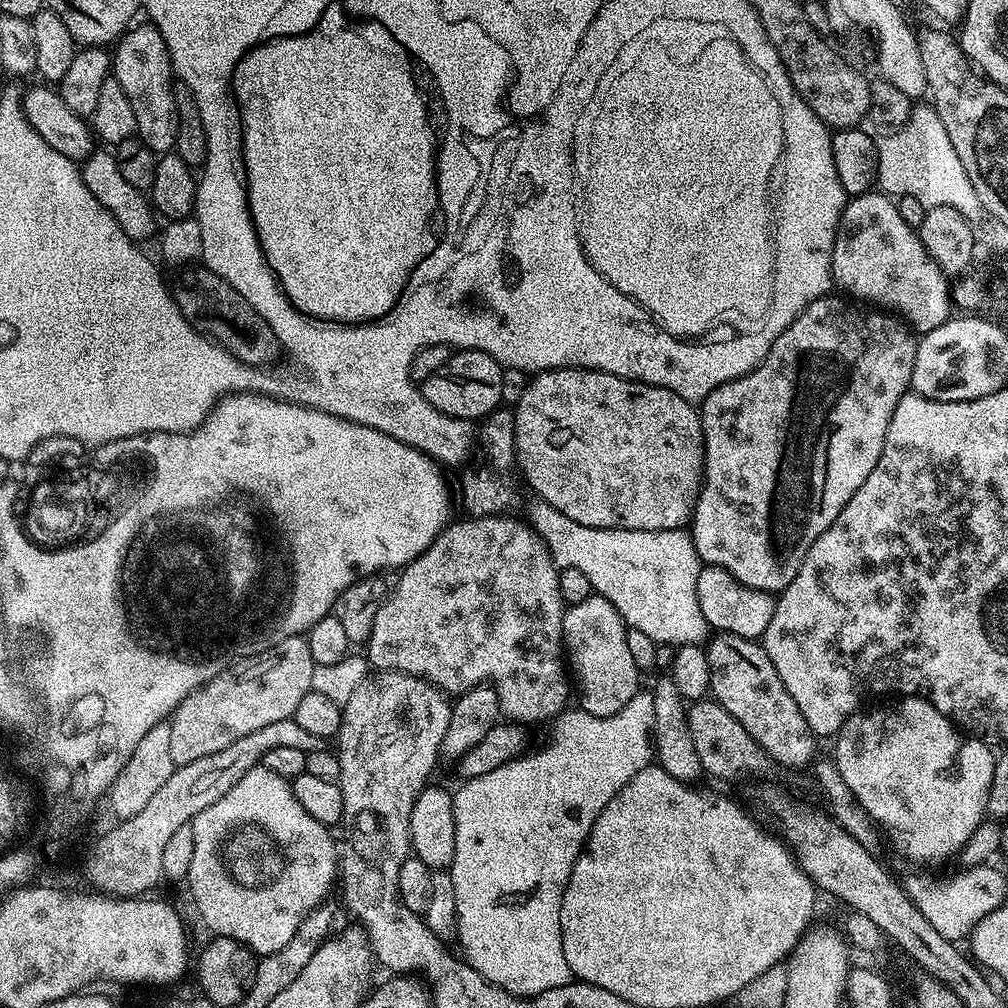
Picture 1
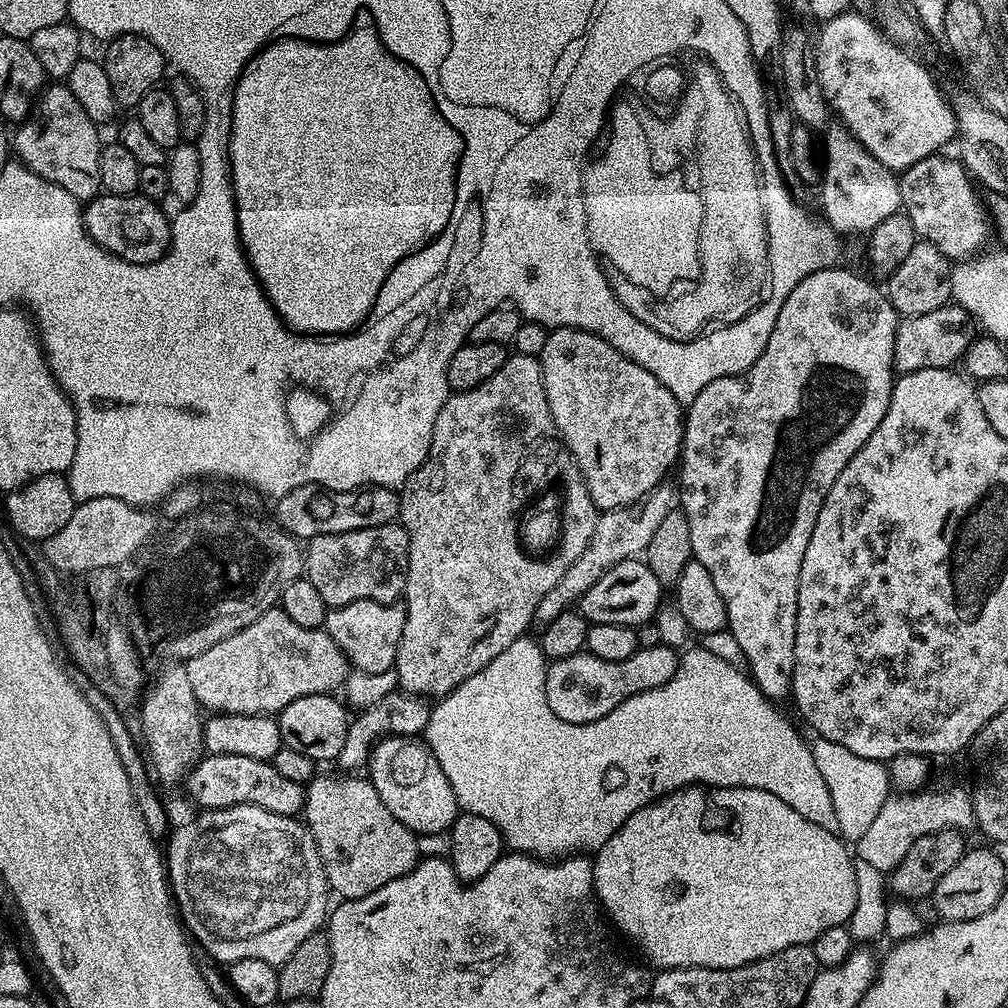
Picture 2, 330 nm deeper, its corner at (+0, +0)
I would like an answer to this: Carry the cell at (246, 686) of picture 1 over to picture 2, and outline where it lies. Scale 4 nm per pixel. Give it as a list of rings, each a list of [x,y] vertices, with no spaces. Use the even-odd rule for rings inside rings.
[[[279,606],[262,614],[262,618],[232,631],[236,632],[222,637],[221,640],[213,639],[210,650],[202,650],[202,654],[186,662],[194,698],[200,703],[201,709],[209,713],[229,712],[243,716],[278,714],[286,706],[290,706],[294,698],[306,698],[310,694],[326,696],[335,693],[349,676],[348,659],[344,657],[344,651],[334,642],[334,638],[330,638],[327,632],[319,628],[298,626],[298,622],[291,620]]]

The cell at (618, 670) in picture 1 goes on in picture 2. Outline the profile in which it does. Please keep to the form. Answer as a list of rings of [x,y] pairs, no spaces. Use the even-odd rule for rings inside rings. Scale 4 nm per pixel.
[[[637,647],[636,653],[622,662],[606,662],[602,658],[592,655],[585,650],[574,654],[570,658],[551,661],[546,668],[546,702],[550,702],[550,710],[562,718],[562,722],[571,724],[589,724],[614,710],[626,698],[639,692],[650,690],[654,686],[662,686],[666,680],[674,678],[680,665],[680,656],[677,649],[668,647],[641,648]]]

